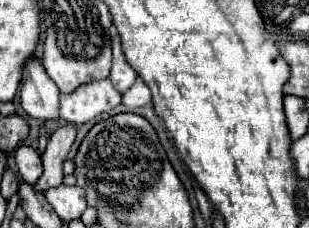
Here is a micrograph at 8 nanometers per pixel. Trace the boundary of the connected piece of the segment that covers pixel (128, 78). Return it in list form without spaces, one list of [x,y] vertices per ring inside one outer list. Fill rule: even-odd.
[[[115,34],[111,38],[111,46],[113,46],[113,66],[111,66],[111,82],[119,92],[125,92],[127,88],[131,88],[137,80],[135,70],[125,62],[123,52],[121,52],[121,40]]]

